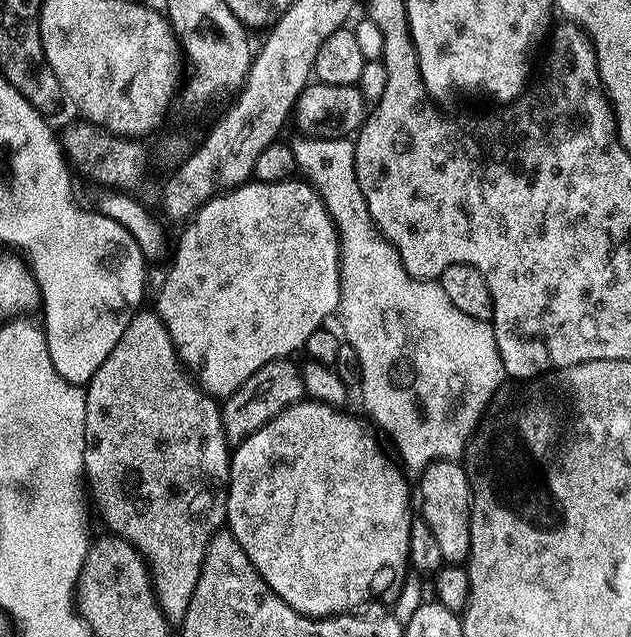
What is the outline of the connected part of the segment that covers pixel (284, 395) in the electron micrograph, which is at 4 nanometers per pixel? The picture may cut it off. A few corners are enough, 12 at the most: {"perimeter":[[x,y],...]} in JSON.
{"perimeter":[[291,359],[272,360],[220,413],[229,445],[305,399]]}

